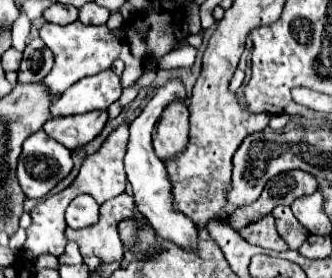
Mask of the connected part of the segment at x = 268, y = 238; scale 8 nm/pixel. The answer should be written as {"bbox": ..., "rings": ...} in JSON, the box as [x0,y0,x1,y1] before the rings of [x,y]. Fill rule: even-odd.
{"bbox":[240,215,288,251],"rings":[[[266,215],[260,221],[246,225],[244,229],[240,229],[240,235],[252,245],[268,245],[268,249],[276,251],[288,249],[286,241],[276,231],[276,219],[272,215]]]}

